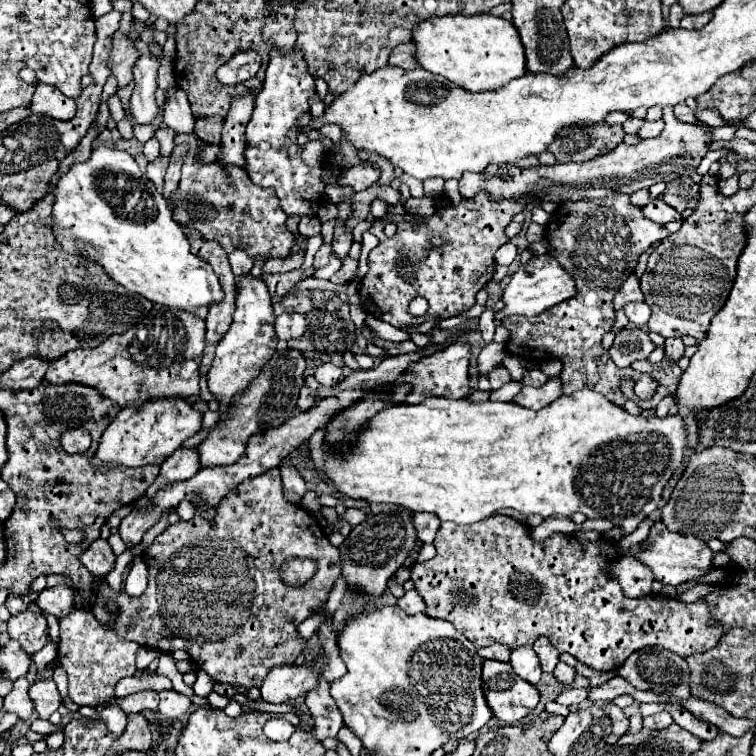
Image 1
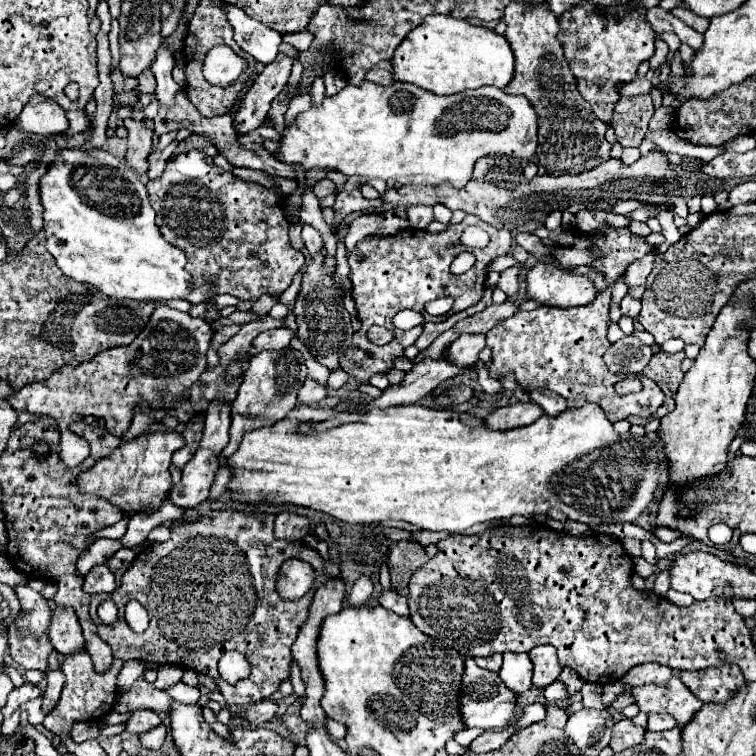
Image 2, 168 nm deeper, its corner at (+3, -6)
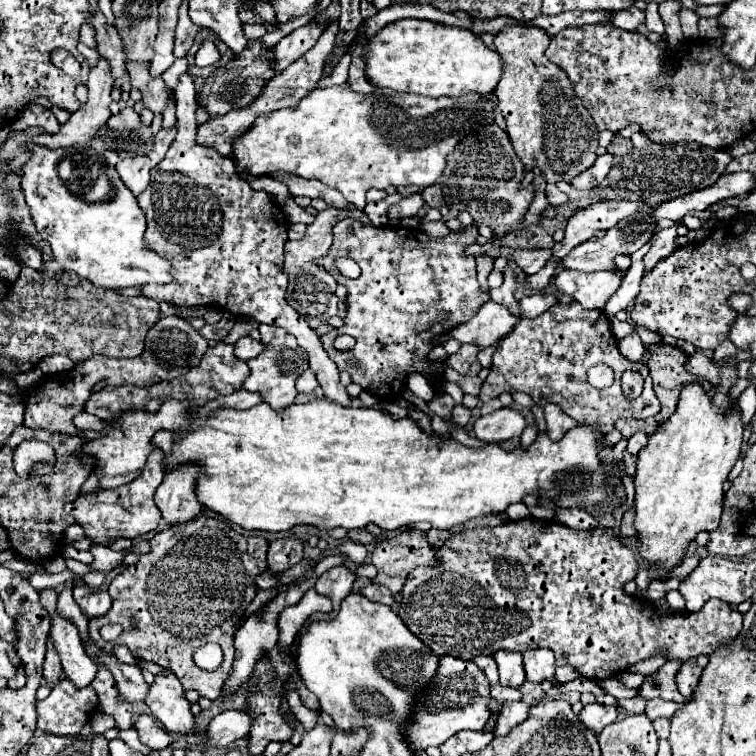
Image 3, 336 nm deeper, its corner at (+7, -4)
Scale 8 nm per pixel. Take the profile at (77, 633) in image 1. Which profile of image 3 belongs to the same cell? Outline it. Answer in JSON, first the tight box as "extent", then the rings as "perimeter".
{"extent":[37,678,97,736],"perimeter":[[[67,678],[57,682],[45,700],[37,702],[37,728],[55,736],[75,736],[97,708],[91,686],[77,690]]]}

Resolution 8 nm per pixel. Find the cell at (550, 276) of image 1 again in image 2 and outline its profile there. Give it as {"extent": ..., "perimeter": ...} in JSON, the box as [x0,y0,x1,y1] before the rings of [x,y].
{"extent":[525,264,597,308],"perimeter":[[[535,264],[527,270],[525,294],[541,306],[573,308],[593,302],[597,290],[585,276],[573,276],[553,264]]]}

